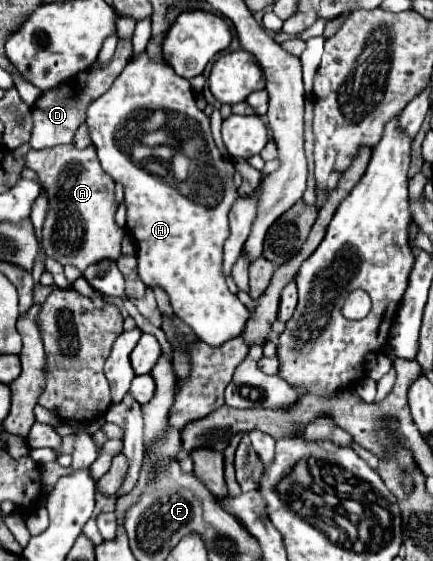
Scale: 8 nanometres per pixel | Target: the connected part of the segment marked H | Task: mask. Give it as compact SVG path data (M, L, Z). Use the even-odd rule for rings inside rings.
M142 52L126 64L112 88L88 106L86 126L104 172L124 186L126 228L138 240L138 278L148 288L164 288L174 314L208 346L220 348L228 340L240 336L250 318L250 310L228 290L222 276L222 246L230 234L228 214L238 196L232 180L236 170L232 160L224 158L218 150L210 132L210 118L196 106L190 82L176 76L176 72L160 58L150 58L148 52ZM154 110L164 110L166 116L174 114L180 124L182 120L192 120L188 136L198 144L194 150L206 150L208 172L198 170L192 172L192 178L186 182L174 182L140 168L120 150L116 138L118 130L126 128L128 120L136 114Z

